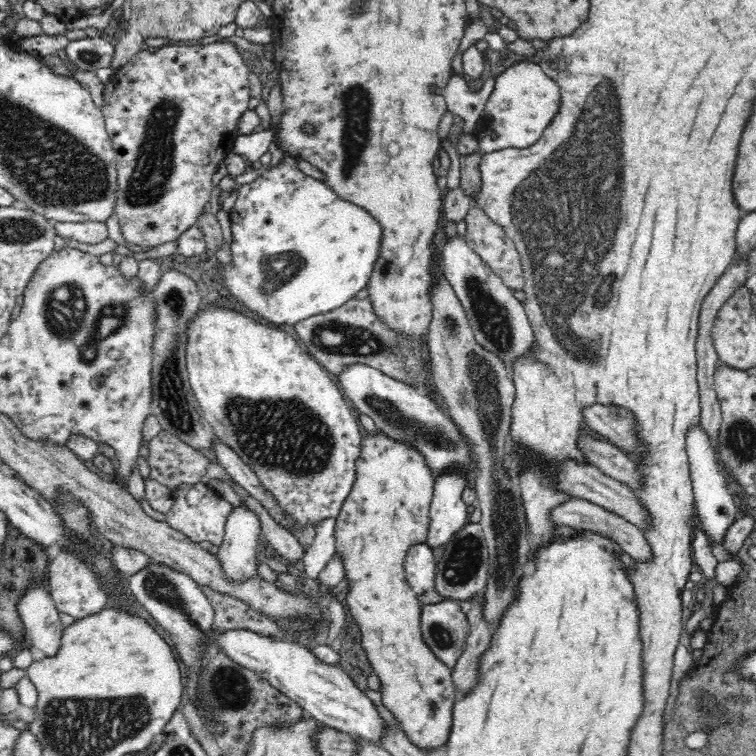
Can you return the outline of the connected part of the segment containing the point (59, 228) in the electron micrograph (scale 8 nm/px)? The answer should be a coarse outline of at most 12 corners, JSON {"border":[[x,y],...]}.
{"border":[[106,221],[54,222],[55,234],[87,245],[108,240]]}

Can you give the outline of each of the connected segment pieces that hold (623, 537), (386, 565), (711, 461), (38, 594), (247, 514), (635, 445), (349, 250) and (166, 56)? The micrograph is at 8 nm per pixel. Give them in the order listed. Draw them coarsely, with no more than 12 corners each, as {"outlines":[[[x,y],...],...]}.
{"outlines":[[[578,498],[552,507],[556,525],[616,539],[637,564],[654,562],[652,545],[618,514]],[[366,435],[336,518],[346,604],[411,744],[452,727],[451,668],[405,579],[435,478]],[[687,428],[697,523],[724,544],[738,508],[710,434]],[[44,586],[18,602],[29,647],[60,650],[64,626]],[[231,506],[216,553],[240,581],[257,572],[262,523]],[[626,405],[581,408],[586,426],[634,459],[648,458]],[[285,153],[238,188],[220,284],[271,324],[341,308],[376,217]],[[232,42],[103,87],[126,242],[198,224],[248,110]]]}

